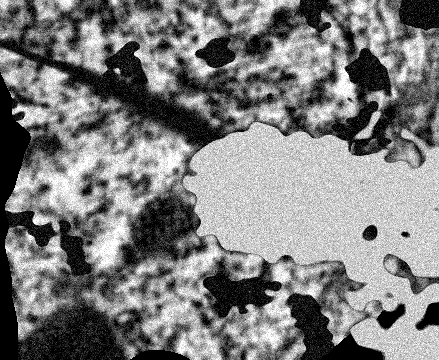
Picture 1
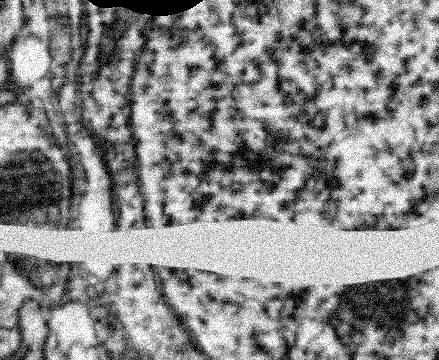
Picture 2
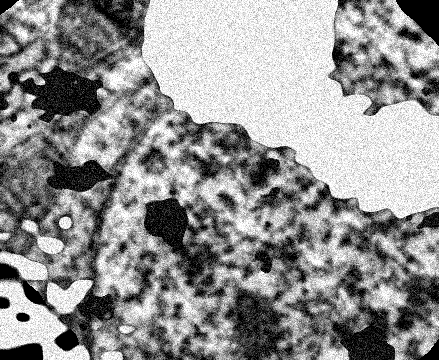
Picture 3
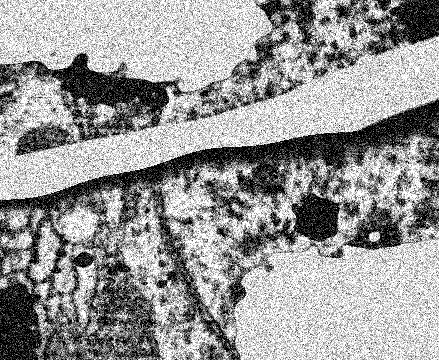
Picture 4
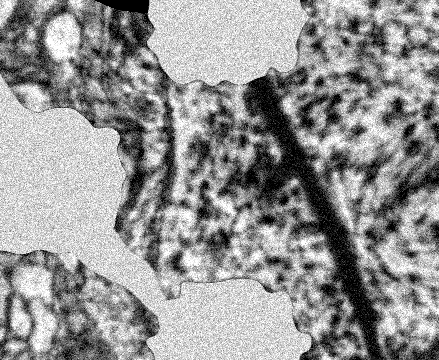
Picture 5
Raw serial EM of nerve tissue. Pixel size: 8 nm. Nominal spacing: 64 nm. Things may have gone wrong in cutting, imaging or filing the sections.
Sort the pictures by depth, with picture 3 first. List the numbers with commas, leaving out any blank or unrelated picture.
3, 2, 5, 4, 1

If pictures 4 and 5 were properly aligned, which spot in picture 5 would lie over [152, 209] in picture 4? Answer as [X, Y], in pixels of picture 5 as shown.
[143, 248]

